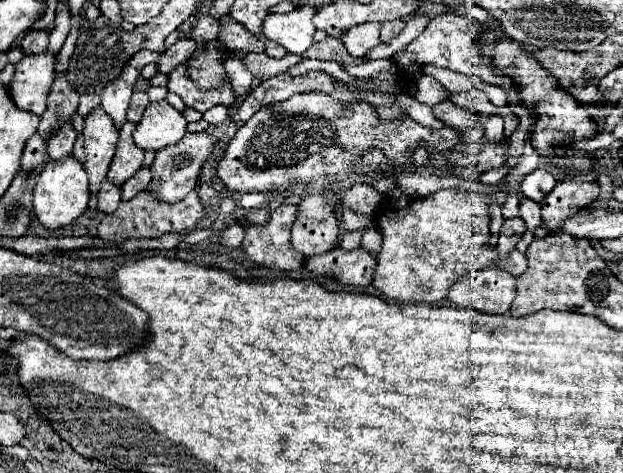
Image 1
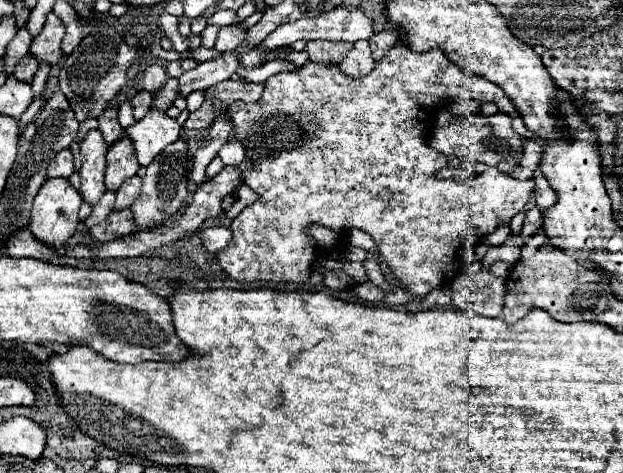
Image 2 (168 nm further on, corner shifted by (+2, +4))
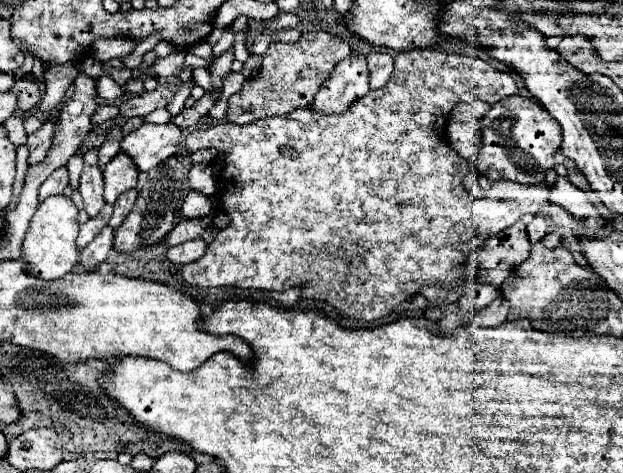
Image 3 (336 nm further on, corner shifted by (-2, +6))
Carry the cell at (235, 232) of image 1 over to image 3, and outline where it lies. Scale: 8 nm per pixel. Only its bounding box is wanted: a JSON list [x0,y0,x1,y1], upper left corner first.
[166,238,208,264]

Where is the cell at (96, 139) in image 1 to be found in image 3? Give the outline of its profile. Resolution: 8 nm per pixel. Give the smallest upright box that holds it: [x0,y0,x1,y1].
[80,150,104,218]

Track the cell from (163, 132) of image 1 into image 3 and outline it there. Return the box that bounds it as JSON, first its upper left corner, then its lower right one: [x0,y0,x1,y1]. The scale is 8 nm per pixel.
[120,122,182,172]

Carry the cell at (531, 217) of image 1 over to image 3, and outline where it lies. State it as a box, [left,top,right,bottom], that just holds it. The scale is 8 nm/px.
[526,216,548,244]

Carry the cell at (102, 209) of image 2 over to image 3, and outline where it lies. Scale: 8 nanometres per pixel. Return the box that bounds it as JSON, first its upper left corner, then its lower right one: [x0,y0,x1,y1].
[76,204,112,250]

